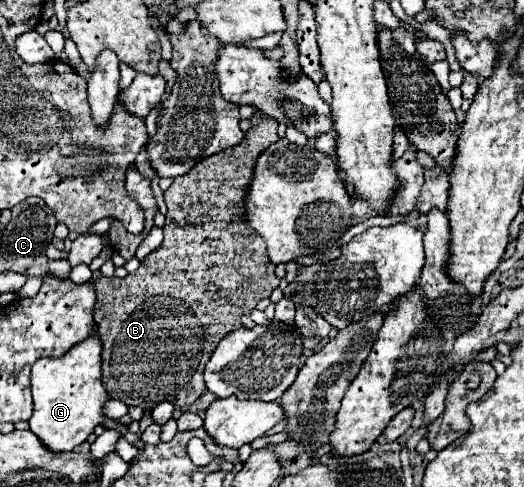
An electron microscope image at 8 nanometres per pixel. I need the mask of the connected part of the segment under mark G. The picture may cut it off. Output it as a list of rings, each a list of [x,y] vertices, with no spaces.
[[[90,335],[86,341],[74,345],[62,357],[44,357],[32,367],[32,397],[34,411],[28,419],[28,429],[40,437],[40,443],[52,453],[72,451],[84,443],[94,429],[106,419],[100,411],[108,401],[108,393],[102,385],[102,343],[98,335]]]

